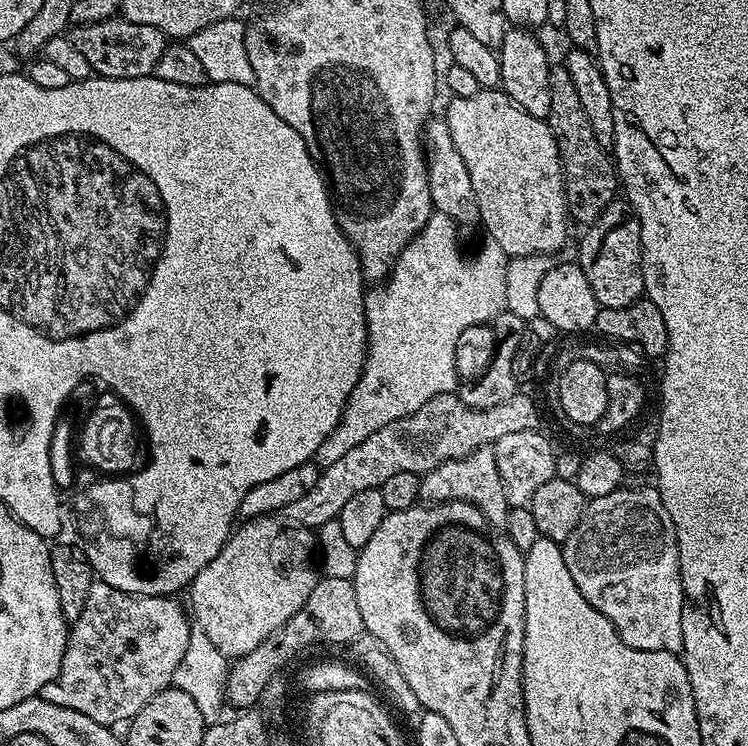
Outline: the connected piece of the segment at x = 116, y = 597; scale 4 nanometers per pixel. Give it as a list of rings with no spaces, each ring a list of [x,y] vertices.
[[[96,578],[86,596],[85,609],[70,624],[60,673],[44,687],[42,695],[46,702],[78,710],[78,714],[86,714],[86,718],[94,718],[94,722],[99,724],[117,726],[131,721],[138,710],[154,698],[154,694],[172,684],[174,670],[178,670],[188,649],[194,628],[189,613],[185,609],[184,613],[176,600],[179,599],[172,596],[143,596],[140,592],[118,590],[105,580]]]

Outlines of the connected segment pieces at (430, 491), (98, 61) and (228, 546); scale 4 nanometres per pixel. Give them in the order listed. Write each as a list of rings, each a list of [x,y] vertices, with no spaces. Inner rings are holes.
[[[491,447],[479,448],[469,456],[457,460],[447,460],[442,462],[442,466],[434,466],[434,470],[423,473],[420,476],[420,500],[424,502],[461,500],[473,504],[493,526],[502,526],[506,522],[510,507],[506,490],[502,486],[502,478],[498,474],[498,462]]]
[[[123,18],[77,24],[71,29],[70,39],[75,49],[86,58],[91,71],[106,80],[133,80],[153,75],[166,43],[162,30]]]
[[[275,514],[244,520],[228,537],[214,562],[192,580],[190,612],[195,627],[218,646],[223,656],[239,658],[250,654],[262,638],[274,634],[304,605],[317,579],[314,536],[309,529],[286,526],[278,522]]]

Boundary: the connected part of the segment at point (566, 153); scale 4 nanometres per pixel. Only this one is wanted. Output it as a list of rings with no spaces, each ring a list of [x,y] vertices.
[[[563,66],[552,68],[550,74],[550,114],[546,117],[556,145],[560,151],[560,164],[564,167],[564,197],[568,203],[568,215],[581,226],[592,224],[618,196],[618,173],[609,149],[594,138],[590,130],[590,118],[582,110],[582,101],[574,91],[574,82]]]

